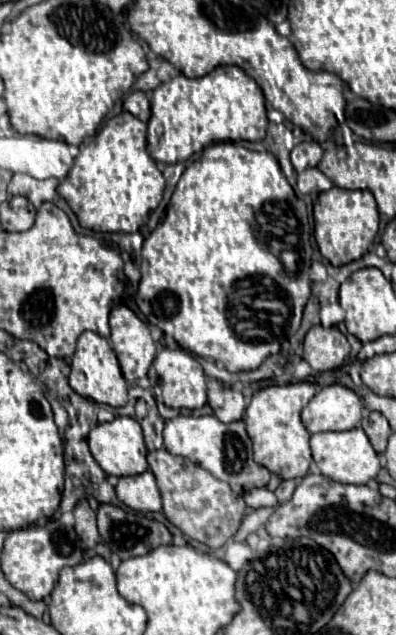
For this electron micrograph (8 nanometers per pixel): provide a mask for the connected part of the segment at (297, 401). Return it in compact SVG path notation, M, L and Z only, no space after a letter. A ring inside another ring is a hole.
M292 383L284 387L266 387L254 393L248 409L246 409L246 431L254 445L254 461L266 467L272 475L278 475L280 481L286 479L300 479L308 473L312 455L310 455L310 433L300 421L302 409L314 397L316 385L312 383Z

